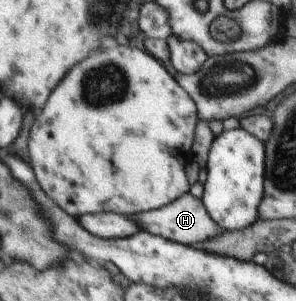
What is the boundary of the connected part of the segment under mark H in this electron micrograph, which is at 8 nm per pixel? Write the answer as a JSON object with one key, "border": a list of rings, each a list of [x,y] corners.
{"border":[[[190,193],[181,196],[178,200],[170,203],[168,206],[159,208],[155,211],[146,211],[137,213],[137,216],[131,216],[133,220],[137,220],[137,224],[141,224],[141,228],[149,234],[157,234],[175,242],[183,242],[183,244],[195,244],[195,242],[203,242],[211,236],[222,234],[225,229],[221,229],[206,212],[201,199],[195,198]]]}

